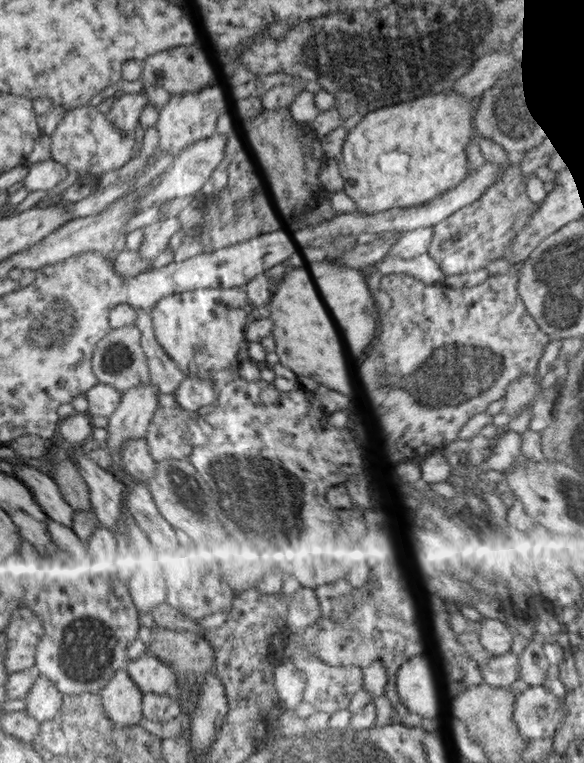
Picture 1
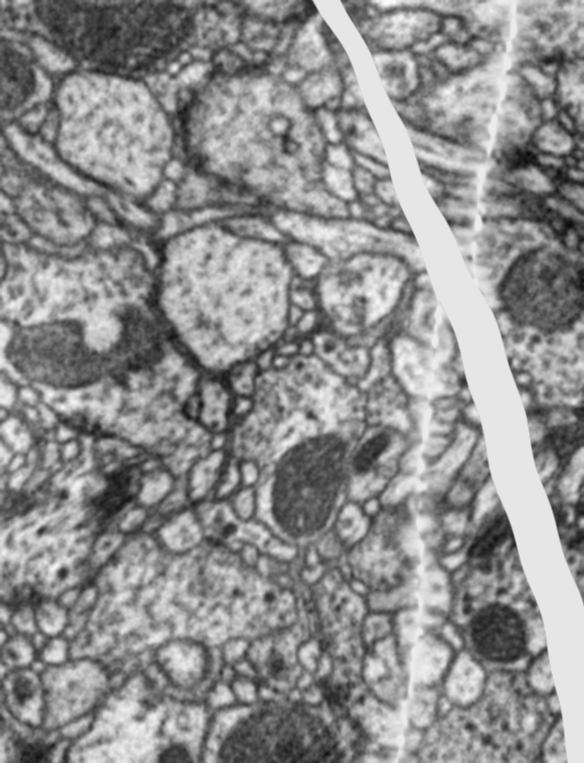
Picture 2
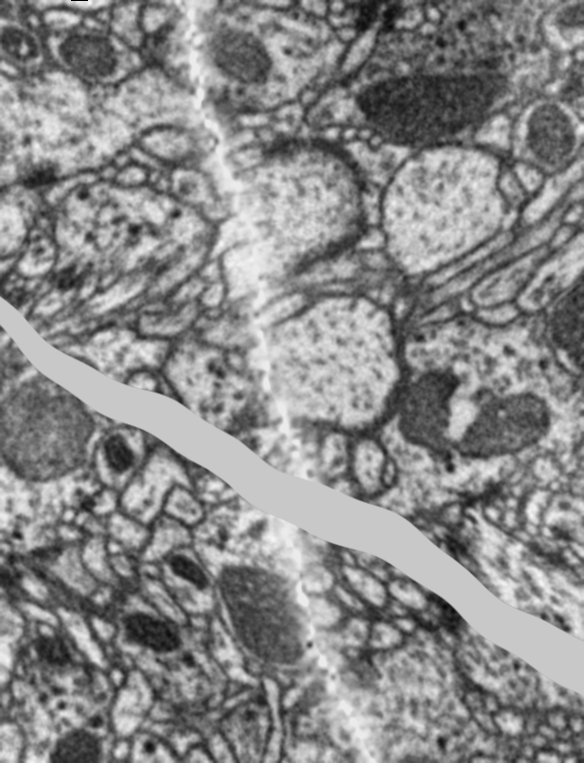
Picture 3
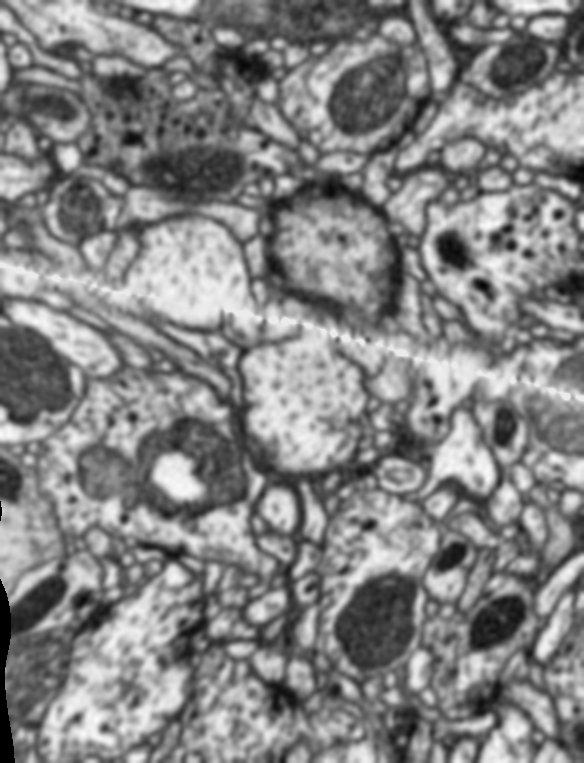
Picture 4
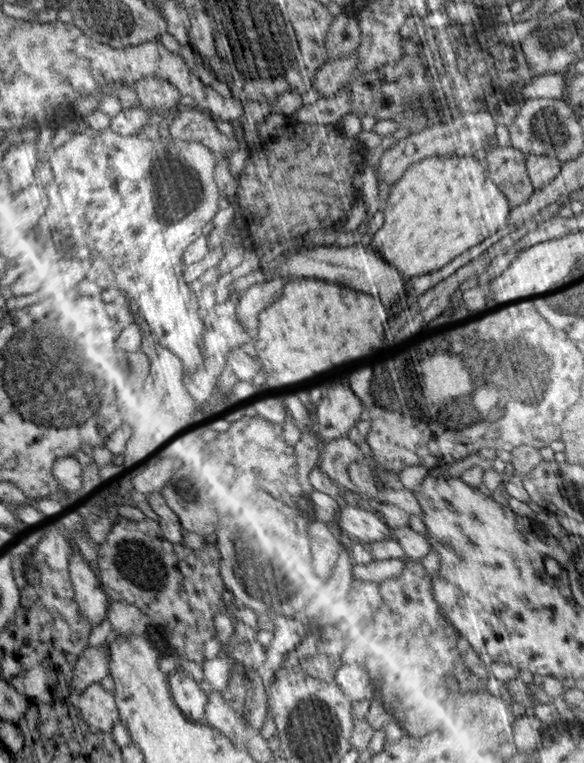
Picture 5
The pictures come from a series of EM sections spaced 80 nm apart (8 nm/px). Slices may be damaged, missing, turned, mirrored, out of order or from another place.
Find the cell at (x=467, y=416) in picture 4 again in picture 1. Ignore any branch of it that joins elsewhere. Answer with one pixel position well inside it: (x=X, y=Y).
(x=130, y=421)

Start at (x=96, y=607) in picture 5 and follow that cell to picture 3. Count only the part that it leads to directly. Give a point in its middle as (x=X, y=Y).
(x=75, y=623)

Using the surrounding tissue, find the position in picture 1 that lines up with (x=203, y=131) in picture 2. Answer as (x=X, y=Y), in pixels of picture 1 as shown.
(x=307, y=162)

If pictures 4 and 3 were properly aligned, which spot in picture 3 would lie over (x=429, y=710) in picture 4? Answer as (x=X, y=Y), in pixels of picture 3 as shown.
(x=230, y=708)

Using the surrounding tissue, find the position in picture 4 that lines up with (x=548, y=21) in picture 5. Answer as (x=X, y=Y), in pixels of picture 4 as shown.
(x=73, y=98)

